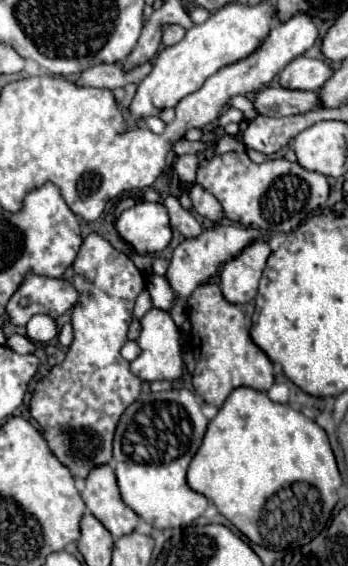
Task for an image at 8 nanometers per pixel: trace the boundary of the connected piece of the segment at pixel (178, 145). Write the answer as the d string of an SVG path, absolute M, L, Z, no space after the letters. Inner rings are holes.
M181 138L181 140L177 140L177 142L175 142L173 150L175 150L175 154L195 154L195 152L203 150L205 146L207 146L205 142L189 142L189 140Z

